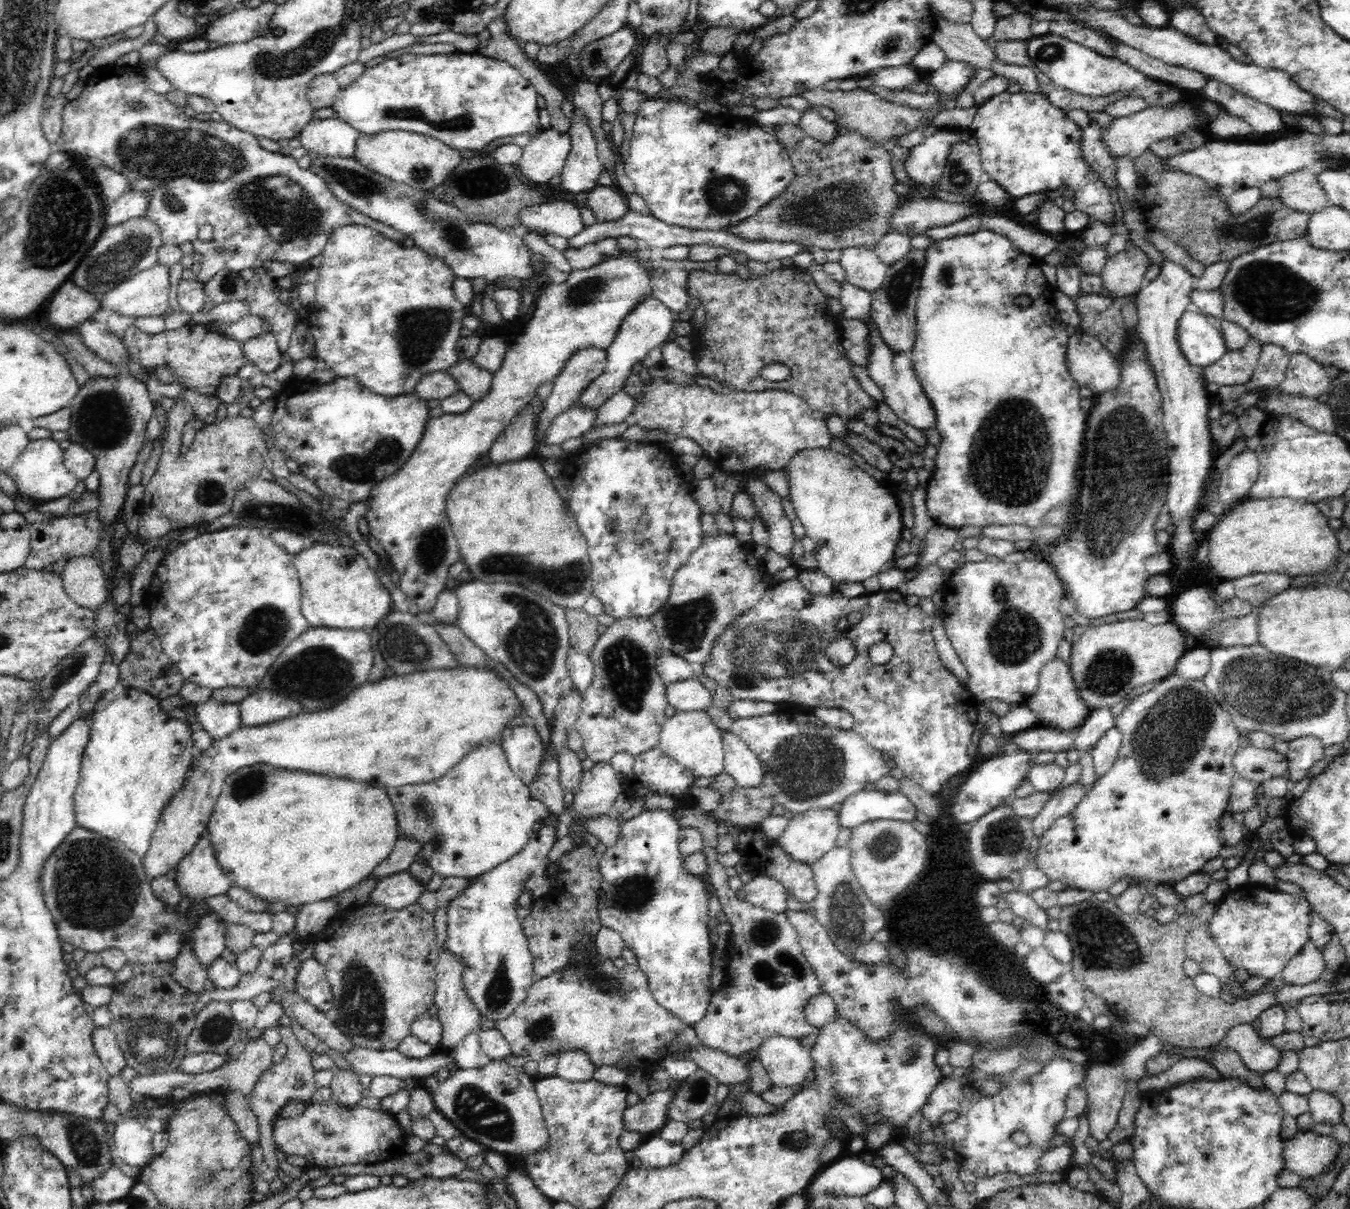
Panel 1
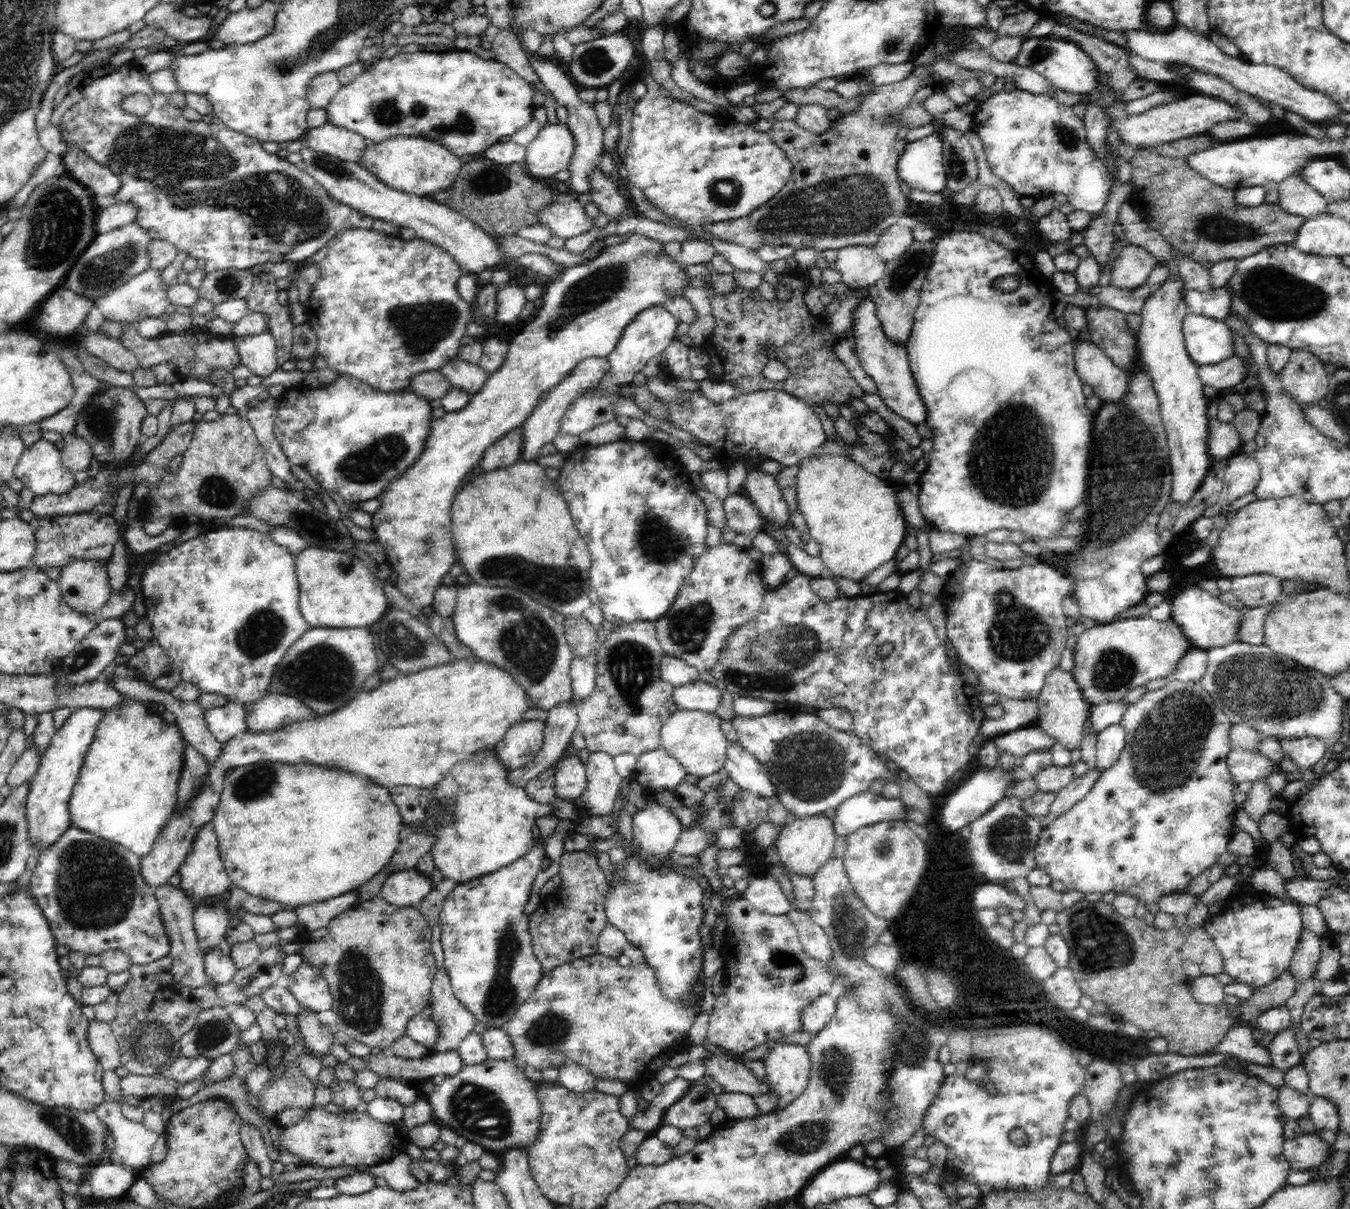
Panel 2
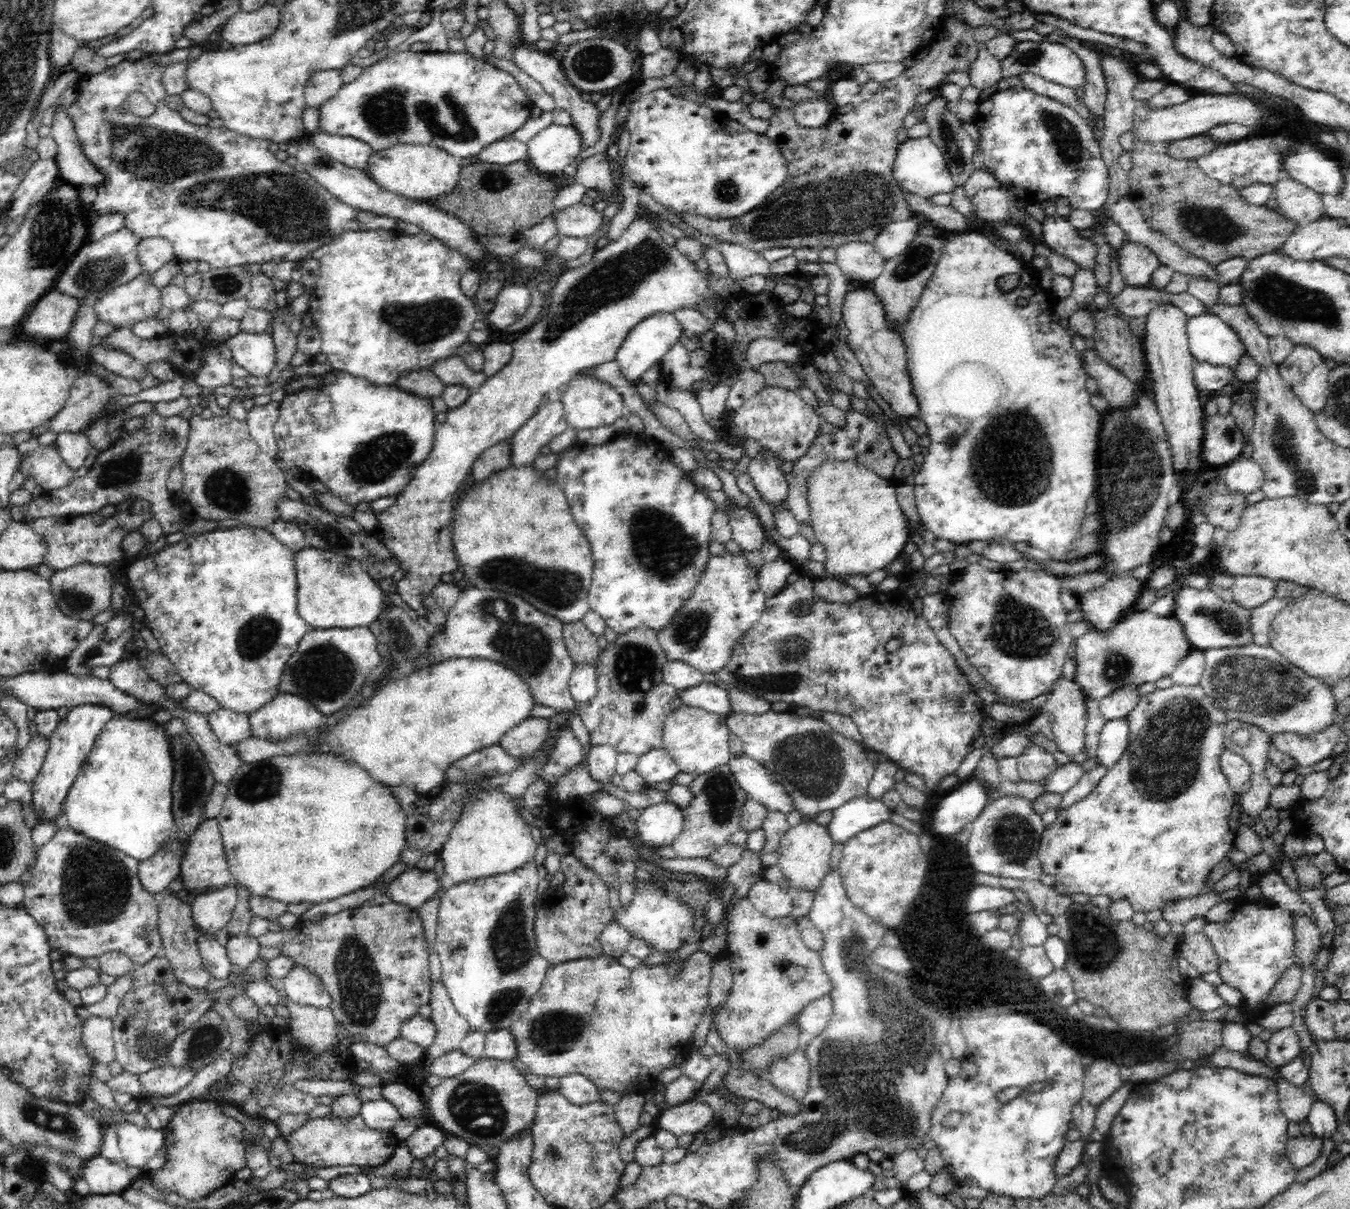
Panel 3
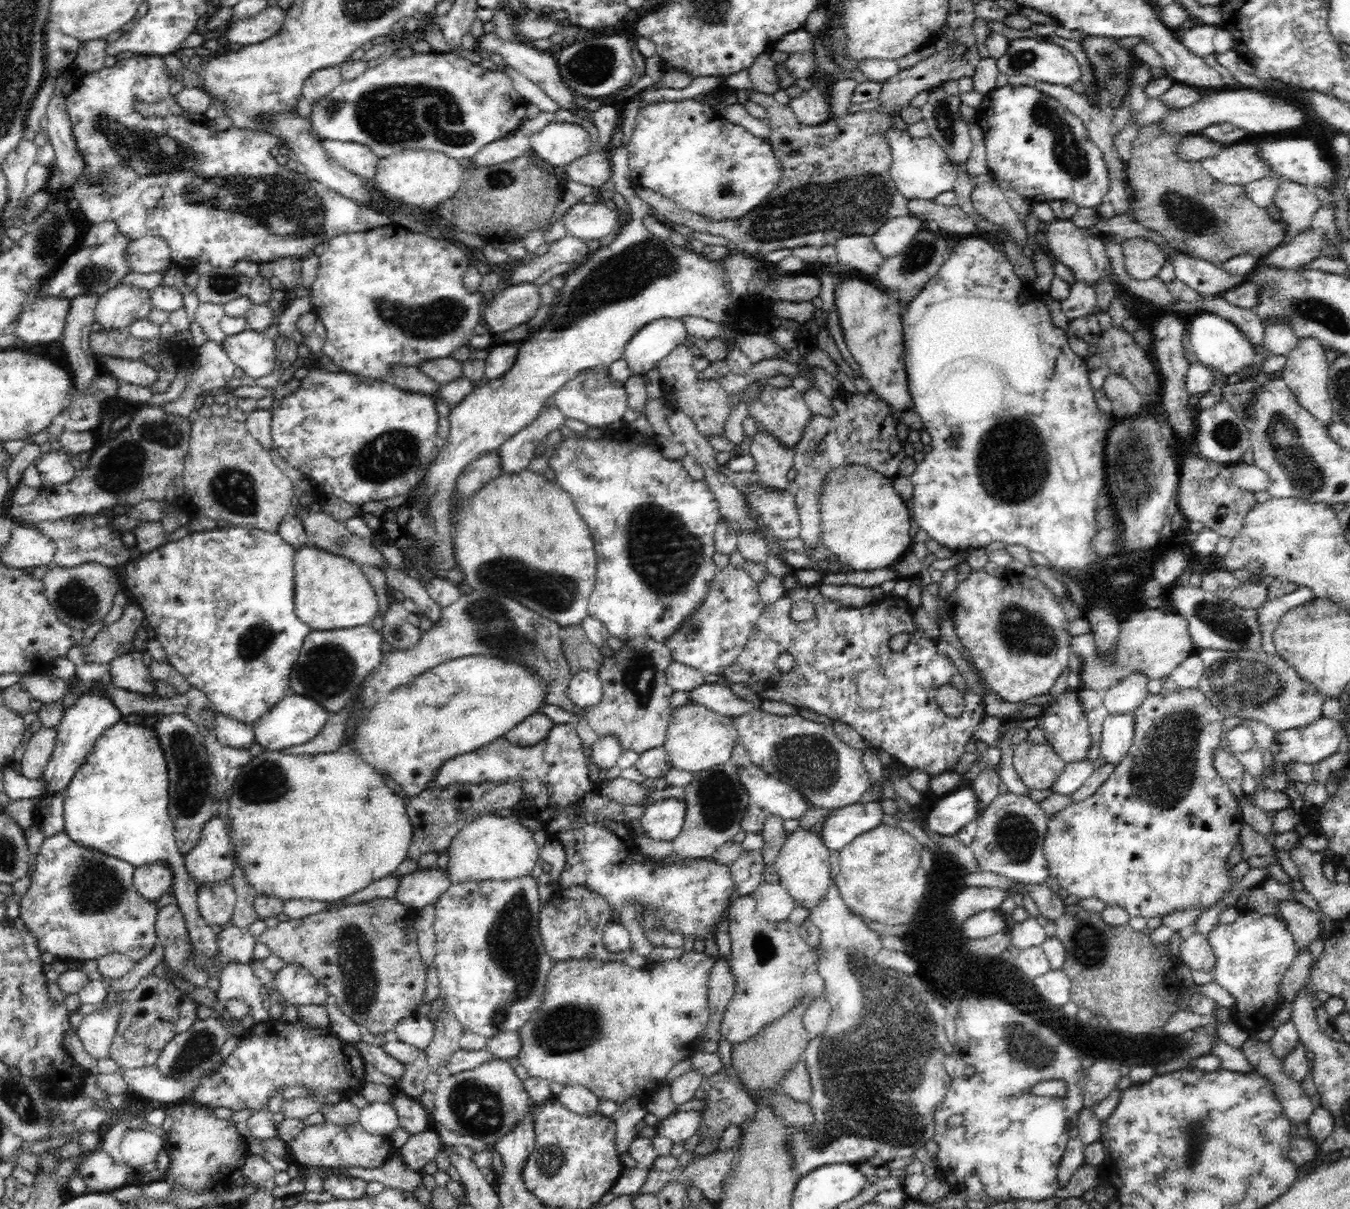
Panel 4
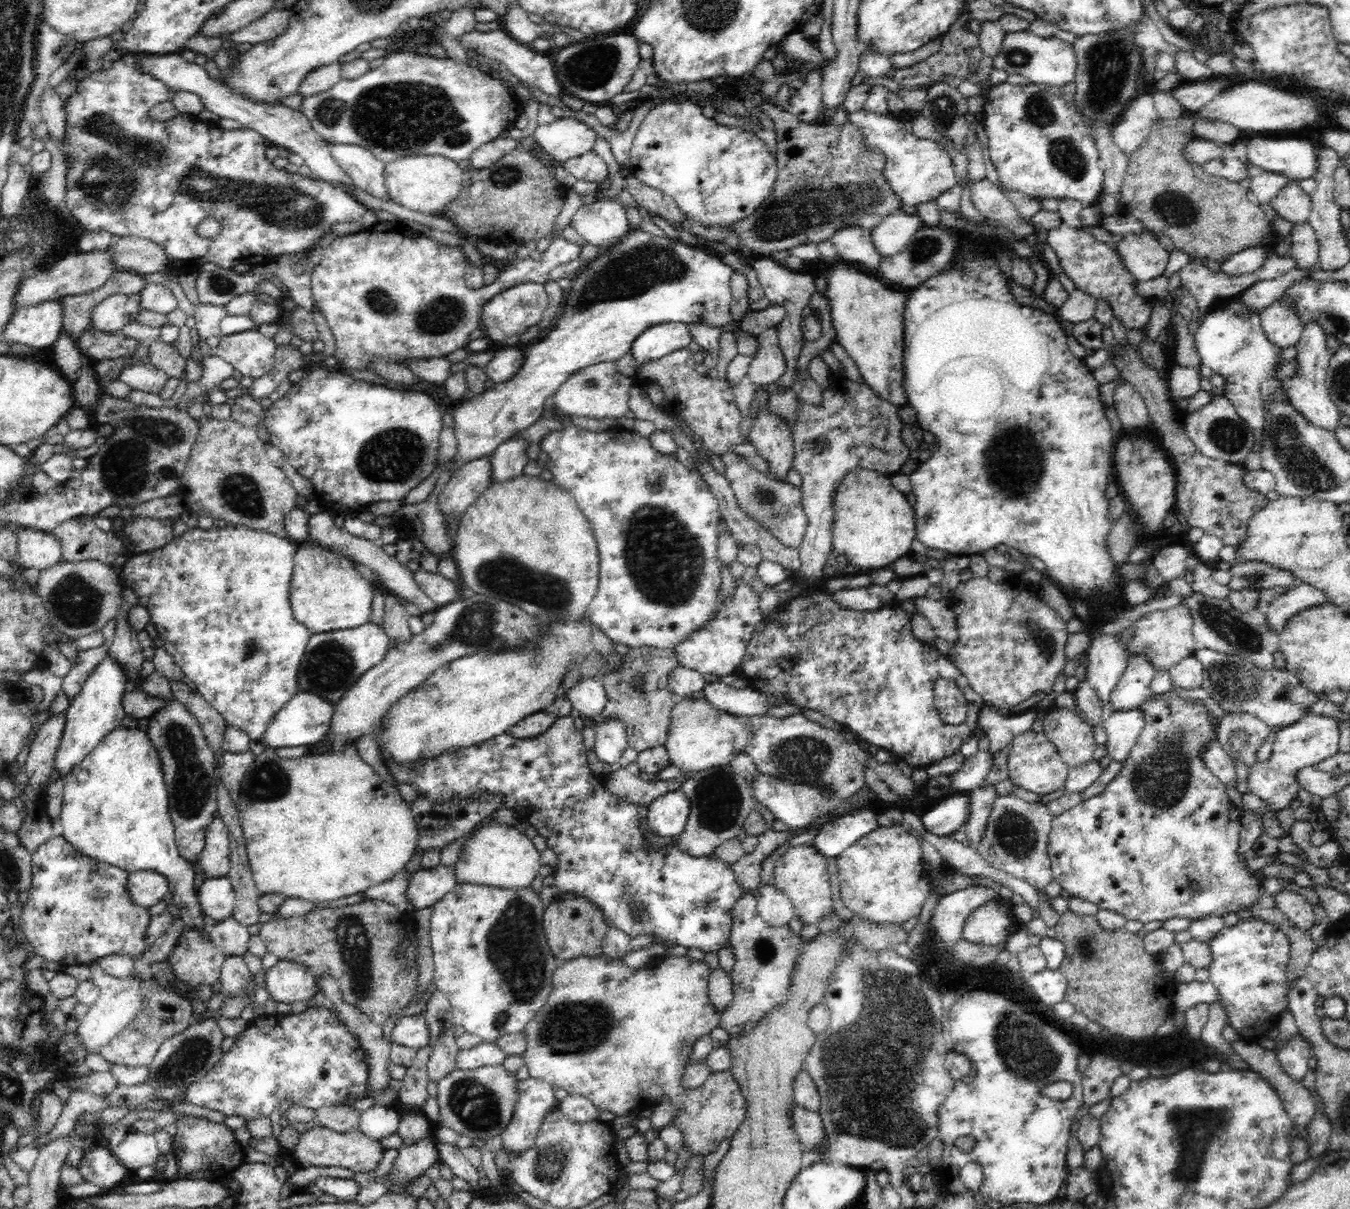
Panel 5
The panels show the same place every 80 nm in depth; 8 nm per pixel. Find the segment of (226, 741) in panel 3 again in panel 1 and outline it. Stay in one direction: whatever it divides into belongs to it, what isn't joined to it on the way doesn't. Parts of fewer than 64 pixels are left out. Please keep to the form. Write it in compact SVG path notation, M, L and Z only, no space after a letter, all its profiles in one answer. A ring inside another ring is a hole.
M208 699L196 704L196 719L208 734L218 741L227 733L244 726L241 723L238 703Z

